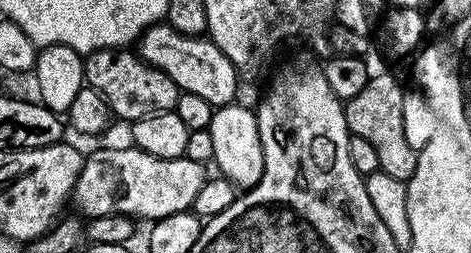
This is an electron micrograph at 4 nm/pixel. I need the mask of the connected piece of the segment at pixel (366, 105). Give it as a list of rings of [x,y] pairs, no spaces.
[[[380,73],[369,76],[366,87],[354,95],[344,105],[344,118],[348,124],[349,134],[358,139],[366,139],[366,143],[374,146],[374,152],[378,154],[378,163],[380,164],[379,172],[390,175],[393,179],[407,183],[414,175],[416,170],[417,150],[406,139],[406,127],[404,126],[404,94],[405,86],[400,86],[400,81],[392,73]]]

